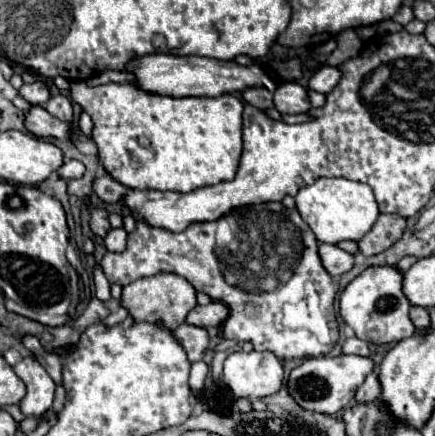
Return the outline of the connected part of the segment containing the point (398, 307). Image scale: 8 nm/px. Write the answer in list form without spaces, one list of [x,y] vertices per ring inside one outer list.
[[[373,266],[357,276],[339,298],[339,312],[357,338],[373,344],[391,344],[415,334],[415,326],[409,320],[411,304],[403,298],[403,276],[395,266]]]

